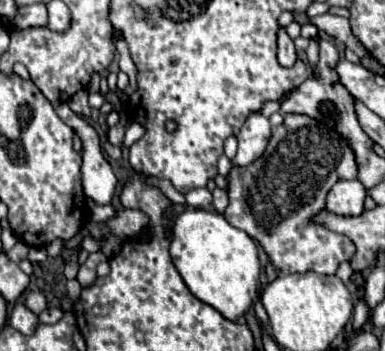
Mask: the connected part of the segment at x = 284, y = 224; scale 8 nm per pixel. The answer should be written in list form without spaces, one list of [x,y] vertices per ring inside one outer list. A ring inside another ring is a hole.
[[[290,113],[284,117],[284,123],[274,129],[270,145],[266,153],[248,167],[234,167],[228,175],[228,195],[230,205],[224,211],[226,221],[230,225],[246,231],[252,239],[256,239],[264,251],[268,253],[272,265],[282,273],[304,273],[316,271],[322,275],[334,275],[342,261],[350,261],[354,255],[354,243],[340,233],[330,233],[330,229],[322,229],[322,225],[314,225],[310,221],[310,213],[324,209],[326,193],[340,179],[354,179],[358,175],[358,165],[354,159],[354,151],[346,143],[346,139],[338,133],[330,133],[320,127],[320,123],[308,115]]]

